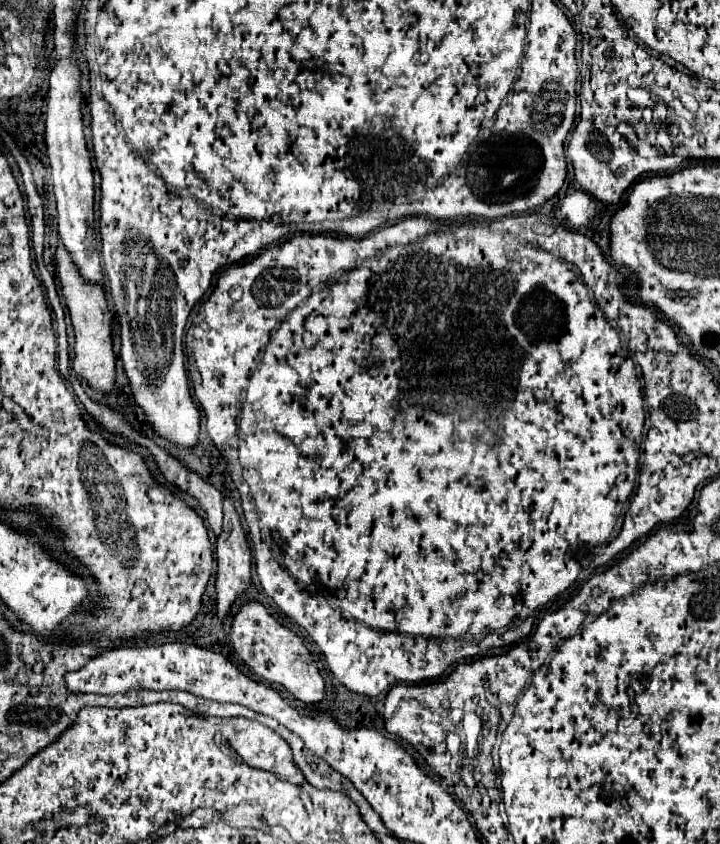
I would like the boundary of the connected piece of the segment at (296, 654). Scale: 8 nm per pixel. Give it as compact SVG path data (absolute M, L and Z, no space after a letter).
M247 602L239 606L231 624L231 644L237 656L267 682L283 684L295 698L307 704L323 700L325 682L311 658L311 652L305 648L301 638L287 626L281 626L263 604Z

